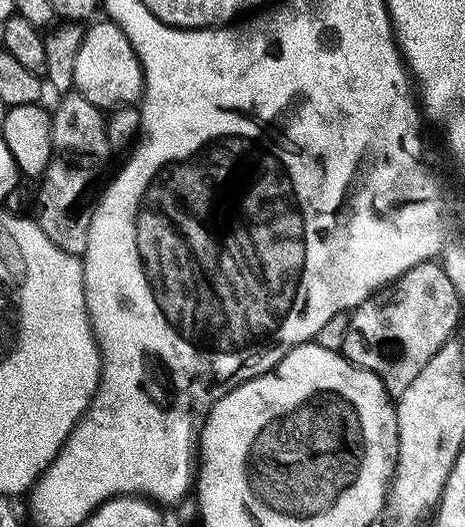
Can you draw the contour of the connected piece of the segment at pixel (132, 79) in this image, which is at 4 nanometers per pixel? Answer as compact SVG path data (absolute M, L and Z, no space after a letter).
M95 22L85 29L84 39L74 60L72 85L75 93L90 100L90 104L94 104L101 112L139 103L144 91L144 71L132 45L112 22Z

